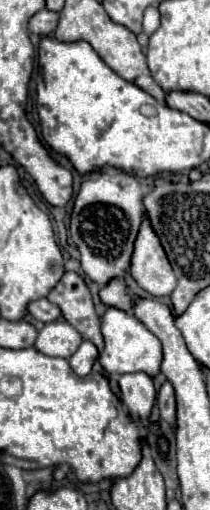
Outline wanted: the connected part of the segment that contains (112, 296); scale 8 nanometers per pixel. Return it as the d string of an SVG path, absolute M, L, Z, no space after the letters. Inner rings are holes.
M118 277L110 279L98 291L98 297L106 307L116 307L116 309L122 309L122 311L130 311L134 307L134 299L132 299L132 293L128 291L128 285Z

